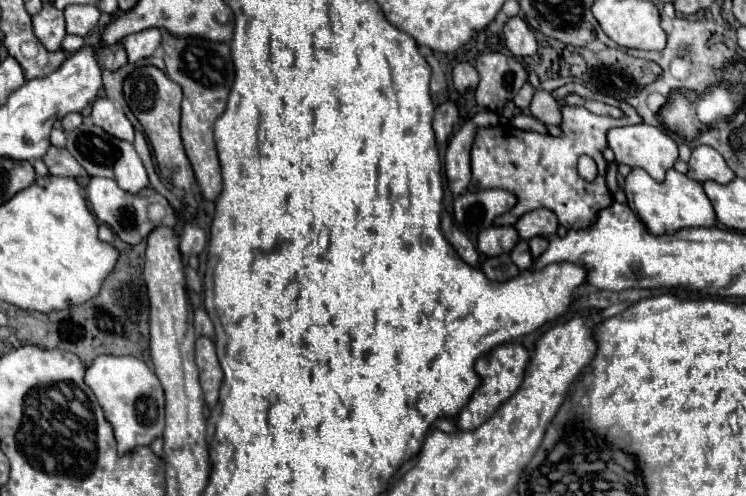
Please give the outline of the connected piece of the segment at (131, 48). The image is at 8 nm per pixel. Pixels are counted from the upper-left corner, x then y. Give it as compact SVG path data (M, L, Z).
M147 28L147 30L131 34L123 40L129 62L137 62L141 58L151 56L159 48L159 44L161 44L161 30L159 28Z

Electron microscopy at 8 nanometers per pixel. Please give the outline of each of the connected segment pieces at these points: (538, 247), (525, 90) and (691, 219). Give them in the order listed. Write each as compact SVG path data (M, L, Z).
M531 238L529 240L529 248L531 248L531 256L533 256L533 260L537 260L545 250L547 250L547 244L549 244L549 240L547 238Z
M529 84L523 86L523 88L517 92L517 96L513 98L513 102L515 102L517 108L527 110L527 108L529 108L529 102L531 102L531 86L529 86Z
M633 168L625 180L625 194L629 208L639 216L639 220L643 220L649 232L655 232L655 236L663 236L663 232L679 232L679 228L711 228L717 222L703 186L677 170L669 170L665 182L659 184L645 170Z

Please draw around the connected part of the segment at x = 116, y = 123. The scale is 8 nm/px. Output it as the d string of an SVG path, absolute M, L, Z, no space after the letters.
M109 98L95 100L91 120L95 126L103 128L107 134L121 138L121 140L127 140L127 142L133 142L133 136L135 136L133 124L129 122L129 118L121 110L117 110L113 106L113 102Z

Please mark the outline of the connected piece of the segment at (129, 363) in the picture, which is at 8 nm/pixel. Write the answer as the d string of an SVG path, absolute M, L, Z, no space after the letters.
M99 356L85 374L85 382L89 388L95 392L101 408L105 410L105 418L111 422L115 430L115 440L117 440L117 450L119 454L125 454L133 450L135 446L149 446L153 438L163 434L165 426L165 414L163 414L163 388L155 376L155 372L149 370L149 366L135 358L135 356Z

